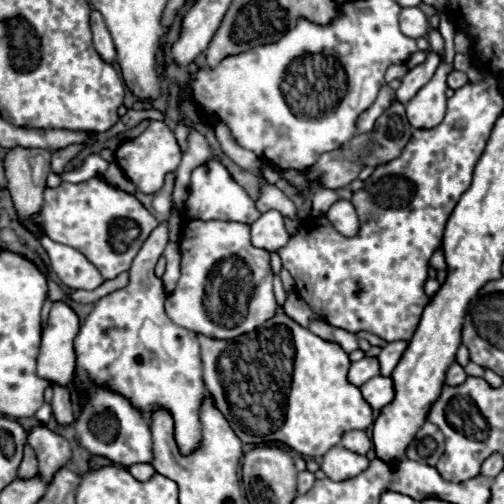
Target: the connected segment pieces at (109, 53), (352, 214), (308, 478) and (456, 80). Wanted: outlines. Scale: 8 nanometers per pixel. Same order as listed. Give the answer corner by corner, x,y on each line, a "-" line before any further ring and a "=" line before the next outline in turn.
92,12
90,16
92,22
92,34
94,34
94,48
100,54
100,58
108,64
114,64
116,60
116,48
112,42
112,36
104,24
104,18
100,16
100,12
=
348,200
334,202
330,206
330,210
326,212
326,216
332,222
332,226
344,236
356,236
360,230
360,220
358,220
356,208
=
308,470
300,472
298,474
298,494
306,494
312,488
314,480
316,480
316,476
312,472
308,472
=
452,70
448,74
448,78
446,78
446,84
448,84
448,88
458,90
458,88
462,88
462,86
468,84
468,76
464,72
460,72
460,70

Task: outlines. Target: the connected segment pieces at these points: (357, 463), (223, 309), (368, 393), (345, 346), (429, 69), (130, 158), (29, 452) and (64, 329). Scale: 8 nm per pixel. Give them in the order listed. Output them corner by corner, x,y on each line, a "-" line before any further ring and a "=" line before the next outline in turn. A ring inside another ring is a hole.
344,446
330,448
322,458
322,470
330,480
350,480
368,468
370,460
356,452
346,450
=
190,220
182,230
180,254
182,276
174,292
166,298
166,314
174,324
196,334
232,340
244,332
252,332
252,328
258,328
274,316
278,304
272,292
274,274
270,254
252,246
248,224
-
246,276
250,276
250,284
244,284
=
376,376
376,378
372,378
372,380
368,380
362,388
360,388
360,392
362,392
362,398
372,406
372,410
380,410
380,408
384,408
386,404
390,404
392,402
392,396
394,396
394,392
392,392
392,380
390,378
384,378
384,376
=
334,327
333,336
334,341
348,354
359,348
357,337
344,329
=
430,50
426,62
420,64
420,66
416,66
416,68
412,68
412,70
402,78
402,86
396,90
396,100
402,102
402,104
406,104
406,102
434,76
438,64
440,64
440,56
436,56
436,54
=
150,122
148,128
134,140
128,140
120,144
115,151
116,164
122,168
126,178
134,182
136,190
144,194
154,194
162,188
164,176
168,172
176,172
180,164
180,148
176,144
176,138
172,130
164,122
=
26,444
24,446
24,458
20,464
20,478
32,478
36,474
38,474
38,460
36,460
34,450
=
54,302
48,328
42,332
42,346
38,354
40,378
58,386
68,386
72,382
76,366
74,338
78,330
78,316
66,306
66,302

